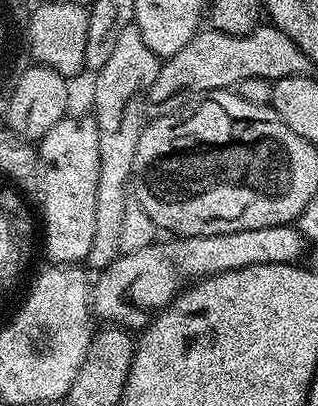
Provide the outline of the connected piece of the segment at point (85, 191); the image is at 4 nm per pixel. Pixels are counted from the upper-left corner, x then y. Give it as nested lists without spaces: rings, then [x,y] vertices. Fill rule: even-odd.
[[[68,116],[63,118],[45,137],[38,139],[37,149],[39,152],[39,164],[41,167],[41,199],[43,198],[43,224],[41,220],[41,242],[47,245],[47,254],[51,257],[50,261],[55,264],[83,264],[89,256],[89,248],[93,245],[93,228],[97,228],[97,176],[99,175],[99,129],[94,117],[74,118]]]

